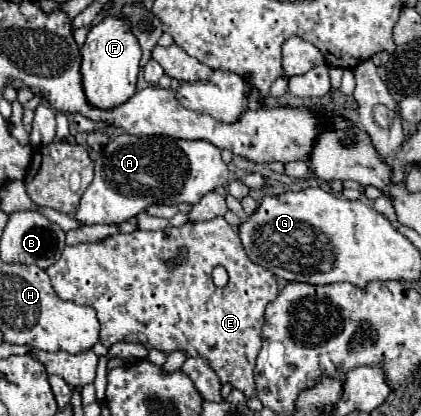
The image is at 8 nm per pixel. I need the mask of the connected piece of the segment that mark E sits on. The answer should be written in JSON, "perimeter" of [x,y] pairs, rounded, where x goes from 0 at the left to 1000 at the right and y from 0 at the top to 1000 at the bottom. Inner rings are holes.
{"perimeter":[[[527,519],[489,534],[442,534],[428,548],[399,543],[394,553],[371,558],[280,558],[223,587],[157,591],[143,625],[109,644],[109,659],[147,721],[204,731],[228,745],[238,774],[238,822],[252,837],[276,822],[333,822],[352,841],[371,837],[390,851],[432,841],[442,856],[494,865],[527,923],[551,923],[551,933],[570,938],[589,962],[608,952],[603,875],[622,832],[627,745],[656,721],[660,692],[651,659],[584,615],[561,553]],[[399,625],[418,630],[409,649],[394,639]],[[508,639],[532,639],[542,649],[546,673],[537,692],[508,688]]]}

